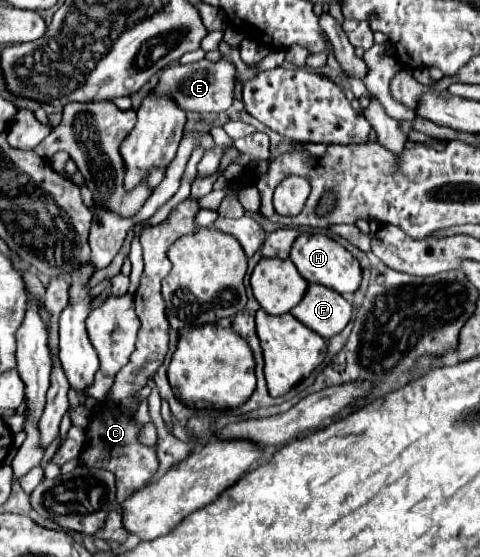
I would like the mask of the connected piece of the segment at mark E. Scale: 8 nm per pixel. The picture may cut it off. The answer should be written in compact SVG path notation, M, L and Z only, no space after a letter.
M202 59L190 65L174 65L162 71L158 85L154 87L156 95L168 95L172 101L178 103L184 111L198 111L198 113L220 113L226 111L234 101L234 75L236 69L230 61L222 59L212 63Z

